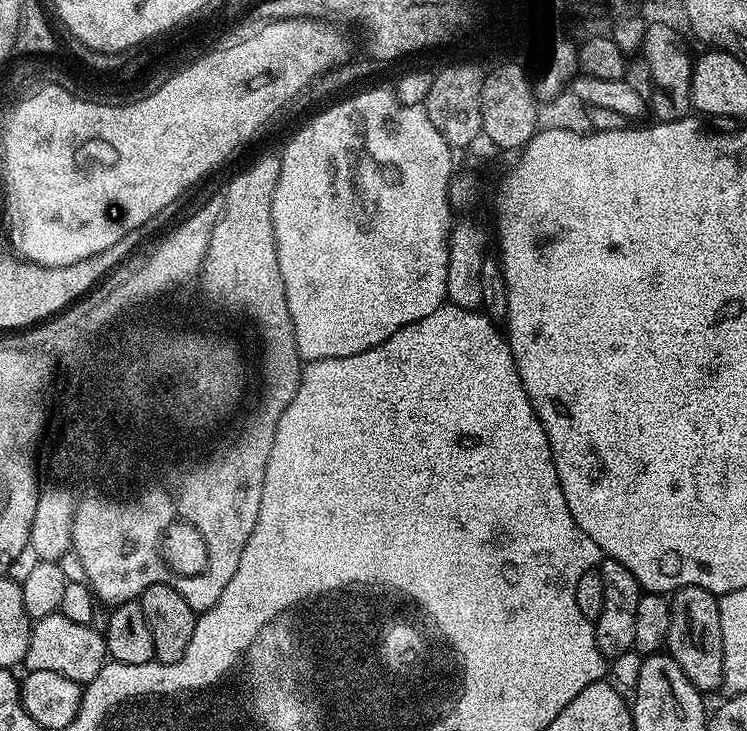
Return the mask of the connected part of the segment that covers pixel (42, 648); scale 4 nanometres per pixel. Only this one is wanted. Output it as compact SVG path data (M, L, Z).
M59 611L43 616L30 628L30 642L22 664L28 672L38 670L54 670L54 674L62 674L81 686L87 686L109 659L105 637L95 632L92 624L70 622L70 618L60 615Z

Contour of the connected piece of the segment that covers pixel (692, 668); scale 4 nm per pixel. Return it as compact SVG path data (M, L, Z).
M686 586L677 588L670 596L670 634L666 645L667 655L682 666L682 674L690 678L695 688L701 693L709 694L724 683L724 663L722 662L722 626L720 625L720 602L710 590L702 590L702 586Z

